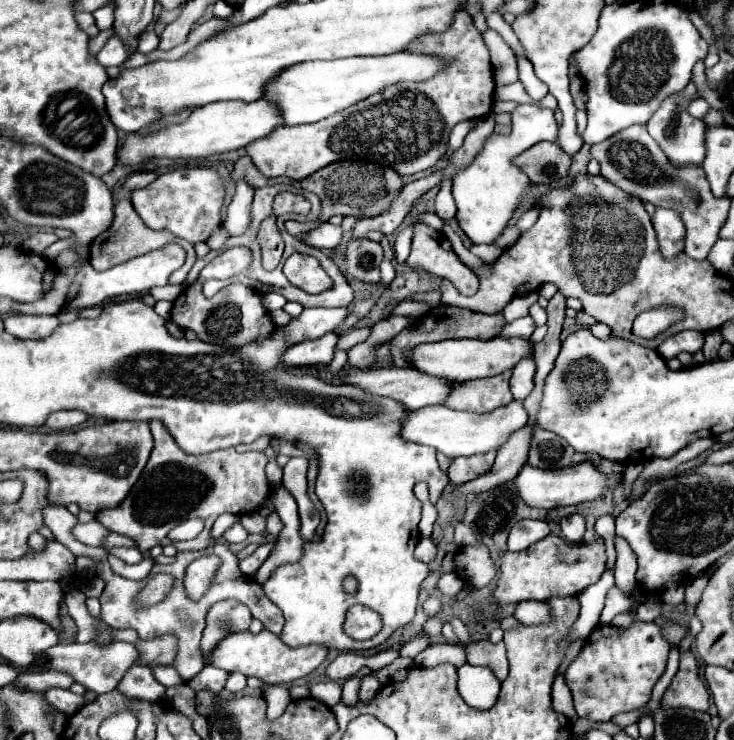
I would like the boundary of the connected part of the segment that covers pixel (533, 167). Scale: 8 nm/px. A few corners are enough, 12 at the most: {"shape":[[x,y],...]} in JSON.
{"shape":[[540,142],[514,164],[534,184],[556,186],[572,158],[558,144]]}

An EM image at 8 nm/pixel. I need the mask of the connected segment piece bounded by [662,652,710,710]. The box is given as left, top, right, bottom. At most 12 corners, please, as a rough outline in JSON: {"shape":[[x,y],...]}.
{"shape":[[692,652],[680,670],[662,706],[708,710],[710,696],[698,678]]}

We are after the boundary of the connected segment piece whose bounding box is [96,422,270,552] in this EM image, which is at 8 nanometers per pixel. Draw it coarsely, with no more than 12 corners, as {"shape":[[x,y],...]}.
{"shape":[[162,422],[142,476],[96,520],[140,552],[204,520],[180,552],[212,544],[220,514],[256,512],[260,452],[188,456]]}

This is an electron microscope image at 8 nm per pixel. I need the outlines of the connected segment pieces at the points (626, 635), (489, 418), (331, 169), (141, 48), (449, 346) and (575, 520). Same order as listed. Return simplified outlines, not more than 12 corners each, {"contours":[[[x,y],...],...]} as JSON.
{"contours":[[[598,624],[564,678],[580,718],[648,704],[670,642]],[[522,400],[488,414],[426,406],[400,436],[448,458],[498,450],[526,424]],[[334,162],[304,190],[334,214],[374,218],[404,188],[396,170],[372,162]],[[154,31],[140,34],[138,52],[148,54],[158,48],[160,38]],[[524,338],[442,340],[404,354],[448,380],[496,376],[532,350]],[[574,514],[560,522],[562,536],[574,544],[584,538],[584,518]]]}

